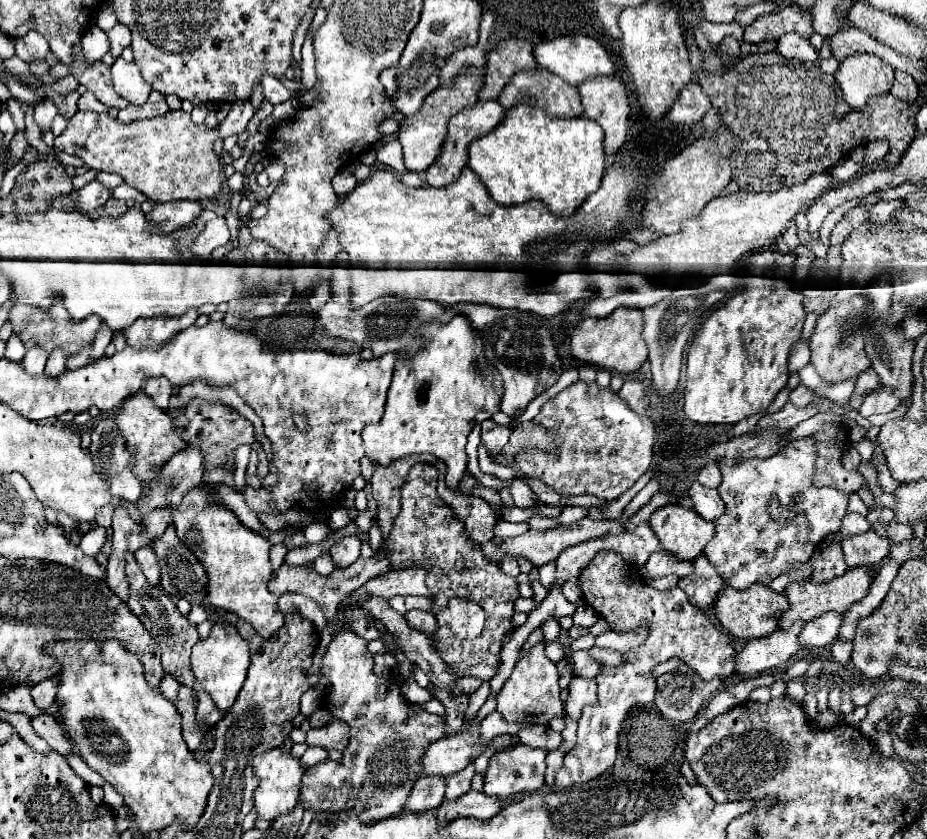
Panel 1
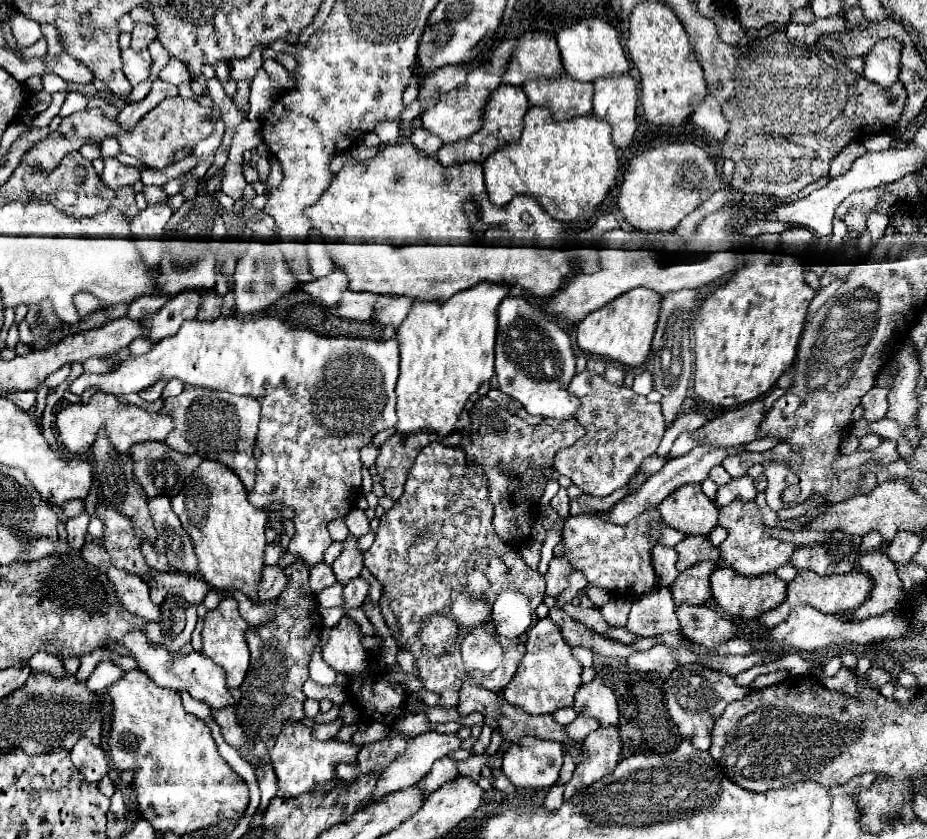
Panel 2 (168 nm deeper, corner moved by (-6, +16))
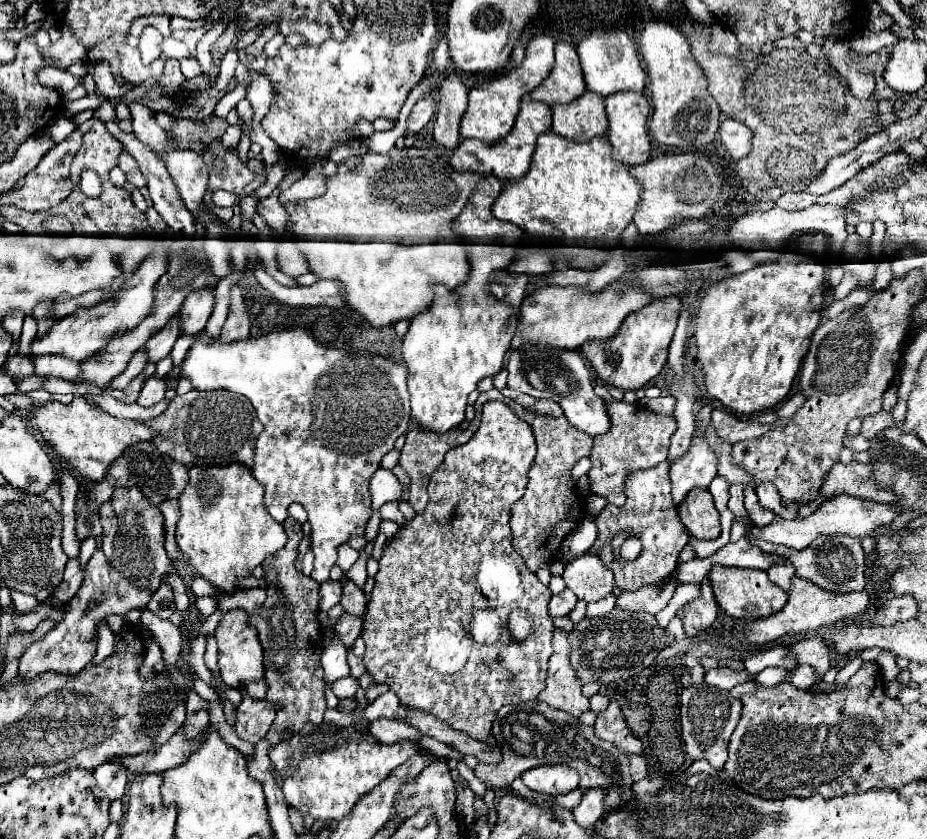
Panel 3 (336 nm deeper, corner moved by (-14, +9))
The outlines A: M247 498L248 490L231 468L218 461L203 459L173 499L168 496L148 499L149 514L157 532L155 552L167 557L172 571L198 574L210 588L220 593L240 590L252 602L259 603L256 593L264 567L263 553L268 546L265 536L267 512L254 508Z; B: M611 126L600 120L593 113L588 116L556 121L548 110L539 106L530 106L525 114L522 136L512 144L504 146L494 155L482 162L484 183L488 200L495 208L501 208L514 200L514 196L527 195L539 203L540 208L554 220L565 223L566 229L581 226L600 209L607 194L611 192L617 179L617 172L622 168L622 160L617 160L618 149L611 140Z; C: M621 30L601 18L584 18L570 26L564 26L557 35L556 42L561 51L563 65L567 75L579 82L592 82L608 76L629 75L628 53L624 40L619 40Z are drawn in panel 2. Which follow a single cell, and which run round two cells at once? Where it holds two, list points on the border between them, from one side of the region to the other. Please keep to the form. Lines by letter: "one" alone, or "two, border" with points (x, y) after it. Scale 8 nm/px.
A: two, border (171, 499), (172, 512), (190, 538), (196, 556), (197, 573)
B: one
C: one

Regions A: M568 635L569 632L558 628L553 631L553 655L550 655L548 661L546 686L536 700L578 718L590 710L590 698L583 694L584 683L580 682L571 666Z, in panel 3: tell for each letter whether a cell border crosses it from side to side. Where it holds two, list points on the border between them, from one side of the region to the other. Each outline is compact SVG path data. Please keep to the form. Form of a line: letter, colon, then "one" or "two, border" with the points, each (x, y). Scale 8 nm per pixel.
A: one

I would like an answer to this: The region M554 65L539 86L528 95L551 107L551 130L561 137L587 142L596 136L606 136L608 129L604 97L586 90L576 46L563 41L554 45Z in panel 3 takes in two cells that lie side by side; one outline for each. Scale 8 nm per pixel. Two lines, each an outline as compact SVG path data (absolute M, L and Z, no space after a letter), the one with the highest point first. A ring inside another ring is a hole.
M563 41L554 45L554 65L539 86L528 95L546 105L571 103L586 91L576 46Z
M586 90L580 97L571 100L571 103L551 105L551 130L561 137L587 142L596 136L606 136L608 129L607 114L604 97Z

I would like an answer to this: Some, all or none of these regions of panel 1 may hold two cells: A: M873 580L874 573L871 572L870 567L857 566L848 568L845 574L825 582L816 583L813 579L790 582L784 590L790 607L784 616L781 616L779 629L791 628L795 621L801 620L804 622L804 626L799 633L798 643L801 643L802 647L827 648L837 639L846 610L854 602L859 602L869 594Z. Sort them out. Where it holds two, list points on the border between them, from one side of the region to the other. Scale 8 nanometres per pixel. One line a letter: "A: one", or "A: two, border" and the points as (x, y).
A: two, border (844, 613), (831, 610), (813, 616), (804, 623)

